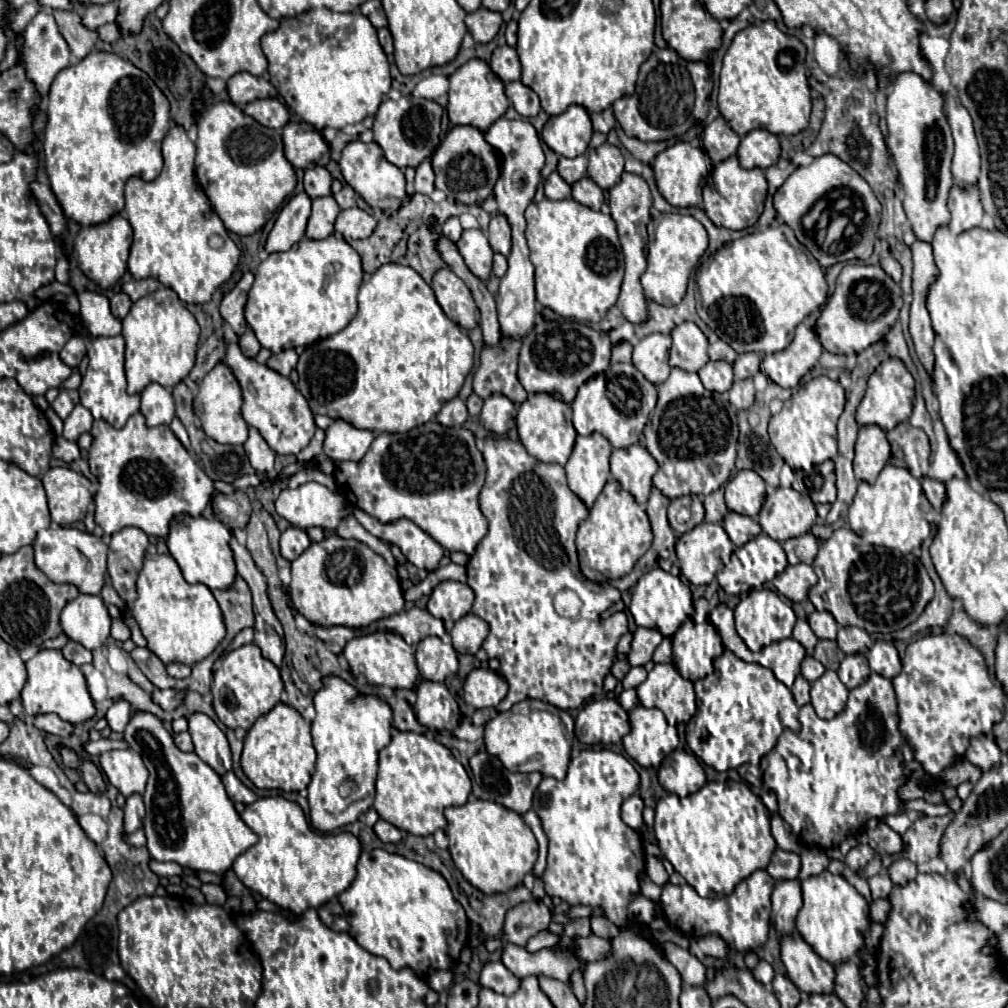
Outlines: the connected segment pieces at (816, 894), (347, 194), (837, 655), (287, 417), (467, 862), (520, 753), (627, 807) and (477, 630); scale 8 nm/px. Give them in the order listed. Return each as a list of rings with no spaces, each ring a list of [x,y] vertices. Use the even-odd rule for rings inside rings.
[[[829,870],[809,876],[801,882],[803,890],[803,906],[797,914],[795,926],[805,942],[829,964],[837,966],[845,960],[855,960],[857,950],[863,946],[863,932],[867,928],[869,902],[861,896],[841,874],[831,874]]]
[[[343,186],[343,190],[339,194],[333,194],[333,198],[337,200],[337,204],[341,208],[353,208],[355,202],[357,202],[357,196],[355,196],[355,192],[353,192],[351,186]]]
[[[819,640],[815,652],[813,652],[813,658],[819,660],[827,670],[837,670],[841,660],[845,658],[845,654],[839,650],[837,642],[833,640]]]
[[[227,342],[225,364],[231,368],[231,372],[235,374],[241,386],[241,392],[243,392],[241,414],[245,422],[257,428],[265,438],[265,442],[277,454],[299,454],[311,442],[317,428],[313,422],[313,412],[307,406],[307,400],[303,398],[303,394],[293,386],[289,378],[283,378],[281,374],[275,374],[275,370],[245,358],[237,342]]]
[[[471,798],[463,806],[447,808],[445,818],[449,822],[445,832],[455,866],[485,894],[511,890],[511,886],[523,884],[525,874],[533,870],[537,862],[537,840],[531,828],[513,810],[507,810],[491,800]]]
[[[523,700],[485,724],[487,752],[499,756],[511,772],[541,772],[543,776],[563,780],[571,758],[571,742],[573,718],[567,712],[537,700]]]
[[[633,794],[621,806],[621,818],[623,818],[623,822],[627,826],[631,826],[631,828],[639,828],[643,824],[641,810],[643,810],[643,800],[637,794]]]
[[[475,614],[459,618],[451,630],[451,642],[459,654],[475,654],[489,634],[487,622]]]

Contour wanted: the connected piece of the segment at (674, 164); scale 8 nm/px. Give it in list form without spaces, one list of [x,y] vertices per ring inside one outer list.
[[[675,142],[673,146],[665,148],[659,152],[653,160],[653,172],[655,172],[655,182],[661,192],[661,196],[671,204],[671,206],[699,206],[701,204],[701,190],[703,182],[707,180],[707,174],[711,172],[711,158],[707,158],[707,152],[701,148],[691,146],[689,142]]]

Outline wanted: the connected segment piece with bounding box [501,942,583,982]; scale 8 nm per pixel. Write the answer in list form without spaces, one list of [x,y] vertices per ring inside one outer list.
[[[505,942],[503,944],[503,964],[517,976],[525,978],[529,974],[543,974],[549,978],[557,978],[569,982],[569,974],[573,968],[583,966],[573,954],[559,950],[539,950],[529,954],[523,946]]]

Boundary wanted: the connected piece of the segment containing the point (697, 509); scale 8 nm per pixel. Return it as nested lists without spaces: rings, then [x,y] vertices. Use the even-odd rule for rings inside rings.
[[[691,494],[672,500],[667,508],[667,518],[673,530],[677,532],[691,530],[705,518],[701,498],[697,494]]]

